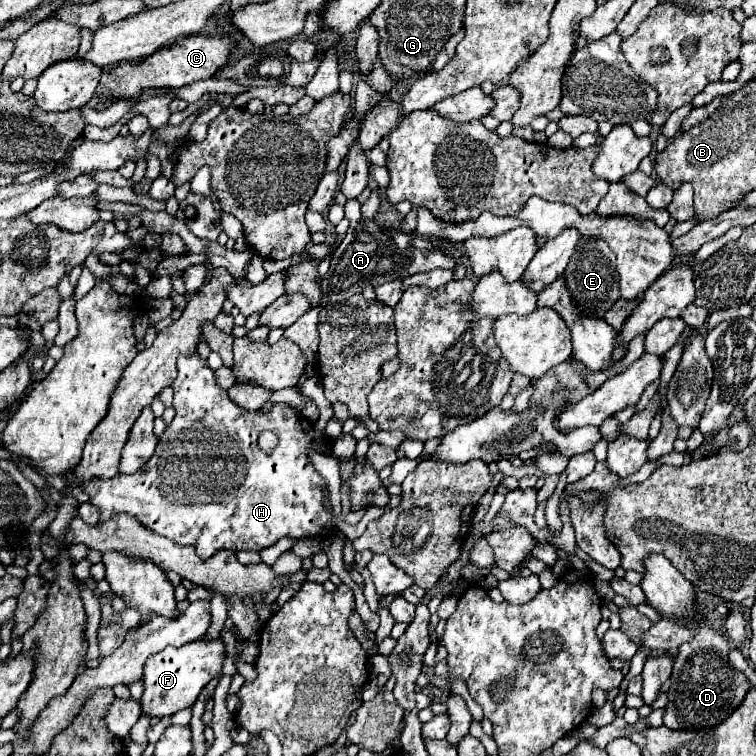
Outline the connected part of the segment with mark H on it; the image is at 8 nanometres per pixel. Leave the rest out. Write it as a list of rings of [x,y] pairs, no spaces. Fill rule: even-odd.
[[[182,355],[182,357],[178,359],[178,377],[174,379],[172,387],[174,387],[174,409],[176,409],[176,415],[174,415],[172,423],[166,427],[166,431],[162,433],[160,445],[156,447],[156,451],[154,451],[154,455],[150,457],[150,461],[146,463],[146,467],[140,469],[140,471],[136,471],[136,473],[132,473],[132,475],[122,475],[122,473],[118,473],[118,475],[112,477],[112,479],[92,477],[92,479],[80,479],[80,481],[78,481],[80,487],[82,487],[82,491],[90,497],[90,503],[94,503],[94,505],[100,509],[100,519],[102,519],[102,521],[108,519],[108,517],[114,515],[114,513],[130,513],[130,515],[138,517],[138,521],[144,523],[148,529],[152,529],[152,531],[156,531],[156,533],[168,537],[170,541],[174,541],[174,543],[178,543],[178,545],[196,545],[196,555],[198,555],[200,559],[212,557],[218,549],[230,549],[230,551],[250,551],[250,549],[252,549],[252,551],[262,551],[264,547],[274,545],[280,537],[312,537],[312,535],[326,535],[326,533],[330,533],[330,531],[334,529],[332,515],[324,509],[324,503],[322,503],[322,489],[324,489],[326,481],[316,473],[316,469],[312,467],[312,463],[310,463],[310,459],[308,459],[308,449],[314,449],[314,451],[318,451],[318,453],[330,453],[330,445],[328,445],[326,435],[314,433],[312,423],[310,423],[304,415],[298,415],[298,413],[296,413],[292,407],[288,407],[286,403],[276,403],[268,413],[264,413],[264,411],[260,411],[260,409],[250,413],[250,411],[238,407],[238,405],[228,397],[228,391],[222,389],[222,387],[216,383],[216,375],[214,375],[214,371],[208,367],[206,359],[200,359],[198,355],[192,355],[192,357],[184,357],[184,355]],[[264,429],[272,429],[272,431],[274,431],[274,429],[280,429],[280,433],[276,433],[278,439],[280,439],[280,443],[278,443],[278,447],[276,447],[272,453],[268,453],[268,455],[262,453],[262,451],[258,449],[258,445],[256,445],[258,435],[260,435],[260,431],[264,431]]]

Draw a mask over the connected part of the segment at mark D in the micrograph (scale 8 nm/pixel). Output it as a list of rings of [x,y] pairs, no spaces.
[[[694,621],[686,623],[686,627],[696,629],[696,639],[678,647],[678,657],[672,671],[672,685],[668,689],[670,703],[666,705],[664,725],[670,729],[714,727],[716,723],[720,723],[720,719],[724,719],[724,715],[730,715],[730,711],[734,711],[742,703],[750,681],[744,673],[728,663],[730,643],[722,633]]]

